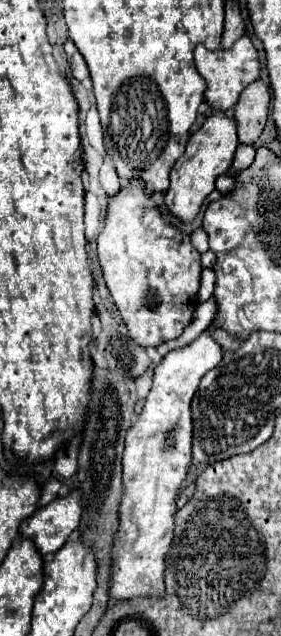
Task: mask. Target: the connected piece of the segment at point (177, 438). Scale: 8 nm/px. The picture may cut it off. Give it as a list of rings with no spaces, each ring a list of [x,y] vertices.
[[[205,330],[193,344],[181,350],[169,352],[163,362],[155,368],[153,374],[153,388],[145,400],[145,406],[137,418],[137,422],[125,434],[125,452],[123,452],[123,496],[119,500],[119,530],[113,538],[111,550],[111,586],[109,596],[113,600],[133,600],[133,598],[163,598],[165,596],[165,556],[171,548],[173,528],[175,528],[175,500],[177,492],[187,476],[189,466],[193,464],[191,458],[191,440],[193,440],[193,426],[191,426],[191,398],[197,392],[199,380],[205,372],[215,368],[221,362],[221,346],[211,338],[209,330]]]

